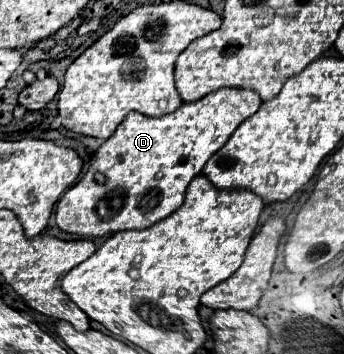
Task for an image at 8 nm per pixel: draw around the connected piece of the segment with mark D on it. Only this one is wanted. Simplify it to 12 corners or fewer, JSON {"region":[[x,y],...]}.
{"region":[[221,88],[129,112],[67,188],[63,232],[143,230],[253,116]]}

